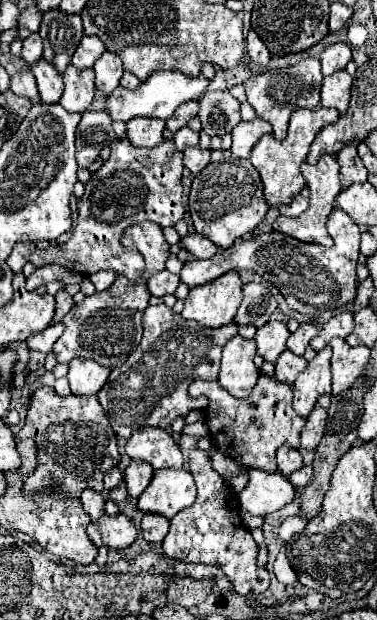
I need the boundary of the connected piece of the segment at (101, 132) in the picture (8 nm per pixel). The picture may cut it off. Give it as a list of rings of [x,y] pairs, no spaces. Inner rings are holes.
[[[84,112],[76,130],[76,162],[80,168],[88,168],[104,146],[114,142],[112,120],[106,112]]]

